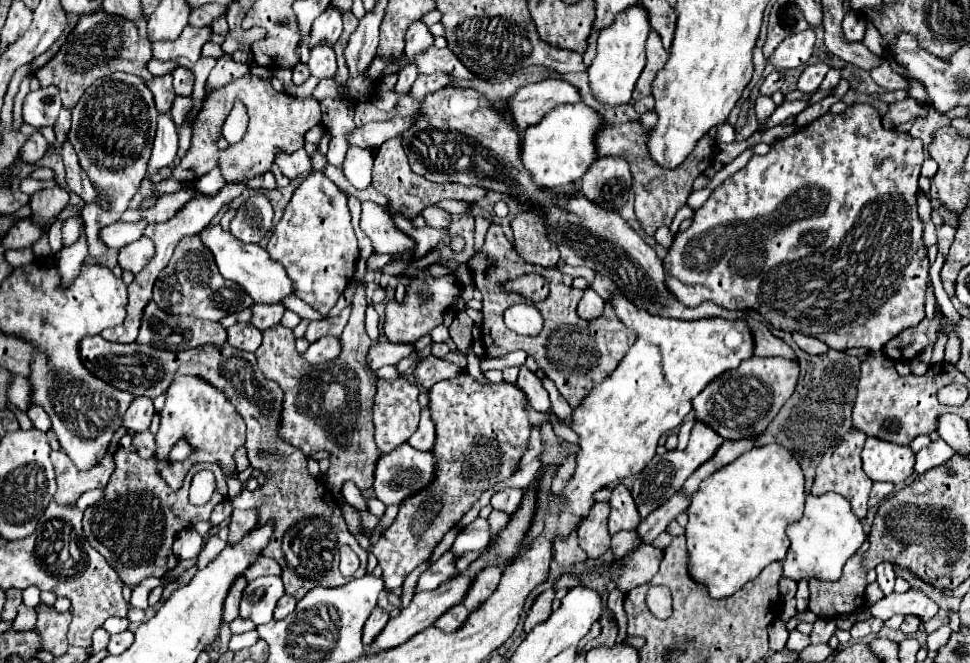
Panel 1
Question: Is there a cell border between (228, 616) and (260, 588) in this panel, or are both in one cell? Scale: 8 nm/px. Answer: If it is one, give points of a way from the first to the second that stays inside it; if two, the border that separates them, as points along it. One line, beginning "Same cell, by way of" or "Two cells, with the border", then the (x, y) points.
Two cells, with the border (240, 617), (241, 599), (243, 596), (243, 591), (245, 590), (245, 587), (247, 587), (248, 582)

